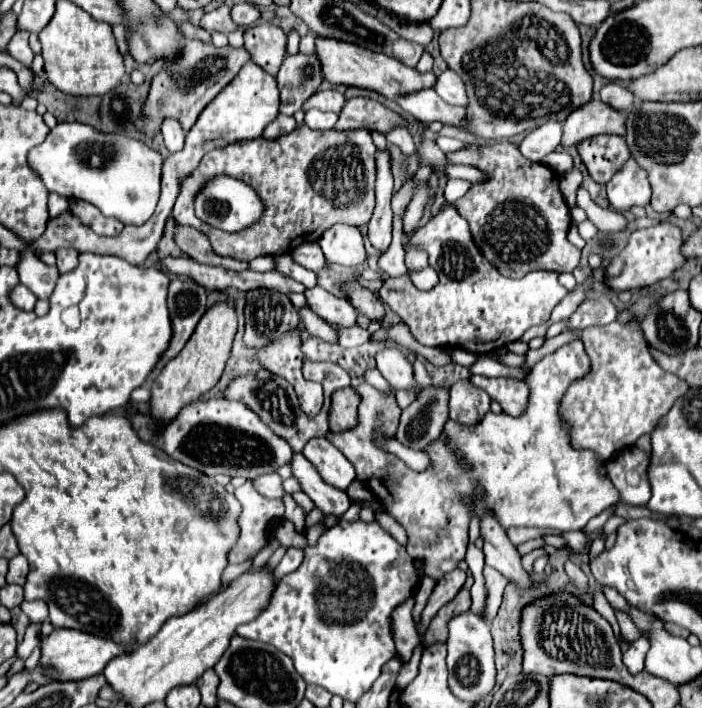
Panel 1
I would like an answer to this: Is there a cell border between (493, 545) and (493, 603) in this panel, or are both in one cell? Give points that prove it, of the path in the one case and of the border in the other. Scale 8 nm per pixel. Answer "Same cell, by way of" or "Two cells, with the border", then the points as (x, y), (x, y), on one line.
Two cells, with the border (485, 565), (492, 566), (492, 568), (495, 568), (496, 570), (498, 570), (498, 572), (501, 572), (509, 580), (509, 583)

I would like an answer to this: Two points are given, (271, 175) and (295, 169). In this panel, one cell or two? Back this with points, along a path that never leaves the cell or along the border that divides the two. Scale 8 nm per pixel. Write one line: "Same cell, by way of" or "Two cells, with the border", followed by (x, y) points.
Same cell, by way of (281, 174)

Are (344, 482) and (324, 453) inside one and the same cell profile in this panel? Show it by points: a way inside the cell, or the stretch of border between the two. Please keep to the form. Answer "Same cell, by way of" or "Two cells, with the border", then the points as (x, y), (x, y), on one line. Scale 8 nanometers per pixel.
Same cell, by way of (343, 469)

